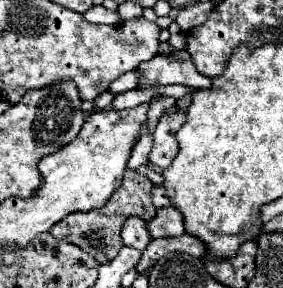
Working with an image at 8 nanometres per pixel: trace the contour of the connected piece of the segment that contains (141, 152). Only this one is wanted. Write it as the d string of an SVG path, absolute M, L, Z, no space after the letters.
M142 125L140 137L138 137L138 141L134 143L132 153L130 153L130 159L128 159L128 169L136 171L138 167L146 165L150 151L152 151L152 133L148 131L148 125Z

